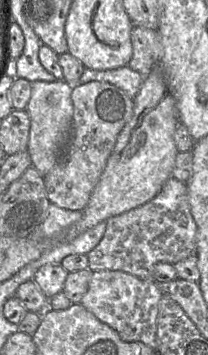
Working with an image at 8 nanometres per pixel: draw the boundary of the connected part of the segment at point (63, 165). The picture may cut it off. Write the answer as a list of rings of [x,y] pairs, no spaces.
[[[97,81],[74,85],[71,99],[74,110],[69,140],[43,181],[51,204],[83,211],[105,170],[119,133],[133,116],[134,100],[122,89]]]

